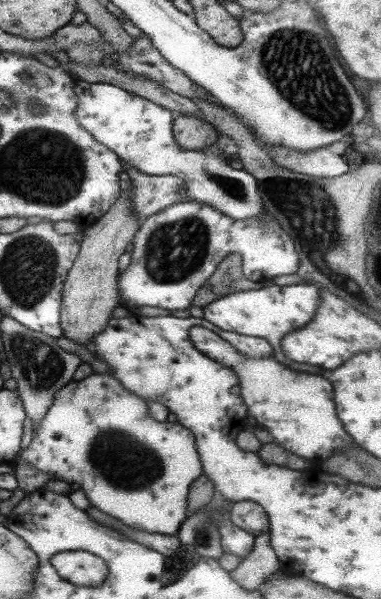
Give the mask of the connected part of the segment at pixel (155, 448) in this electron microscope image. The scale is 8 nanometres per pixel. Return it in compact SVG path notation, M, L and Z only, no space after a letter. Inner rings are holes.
M94 372L59 389L46 415L32 426L32 434L31 442L20 452L20 459L46 472L49 479L78 483L90 505L98 511L137 530L173 536L187 518L185 505L190 484L202 474L193 435L176 421L153 420L148 415L147 402L126 391L108 373Z

